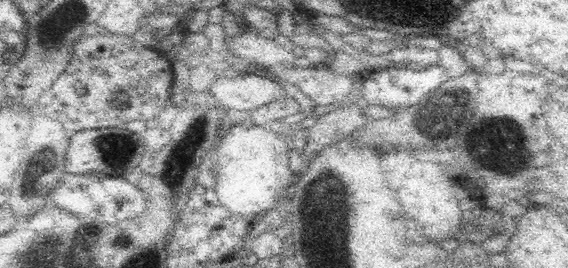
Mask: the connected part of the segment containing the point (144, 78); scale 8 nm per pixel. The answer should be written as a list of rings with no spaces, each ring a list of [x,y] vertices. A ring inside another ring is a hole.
[[[89,24],[84,27],[81,39],[69,47],[72,46],[74,57],[70,65],[66,65],[66,69],[60,73],[50,89],[40,95],[42,112],[46,111],[46,117],[62,121],[63,127],[70,133],[98,127],[118,127],[134,119],[140,119],[146,124],[148,119],[160,115],[166,104],[182,98],[171,91],[174,77],[172,66],[175,63],[153,45],[145,47],[128,35],[112,35],[97,24]]]

